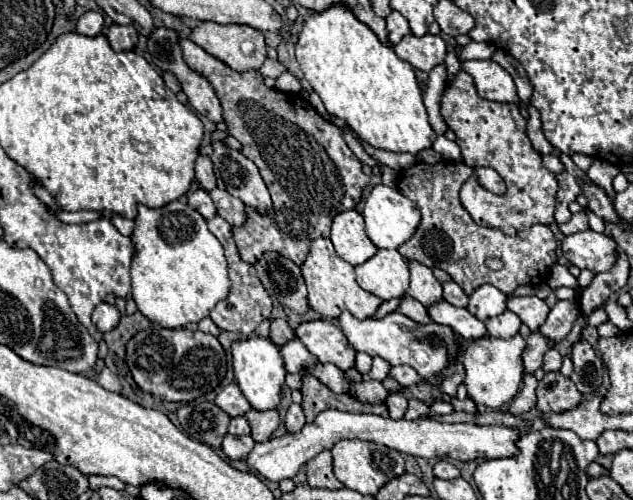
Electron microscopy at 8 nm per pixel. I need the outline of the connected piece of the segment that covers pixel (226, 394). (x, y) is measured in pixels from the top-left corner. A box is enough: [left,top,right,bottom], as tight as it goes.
[215,382,251,416]

